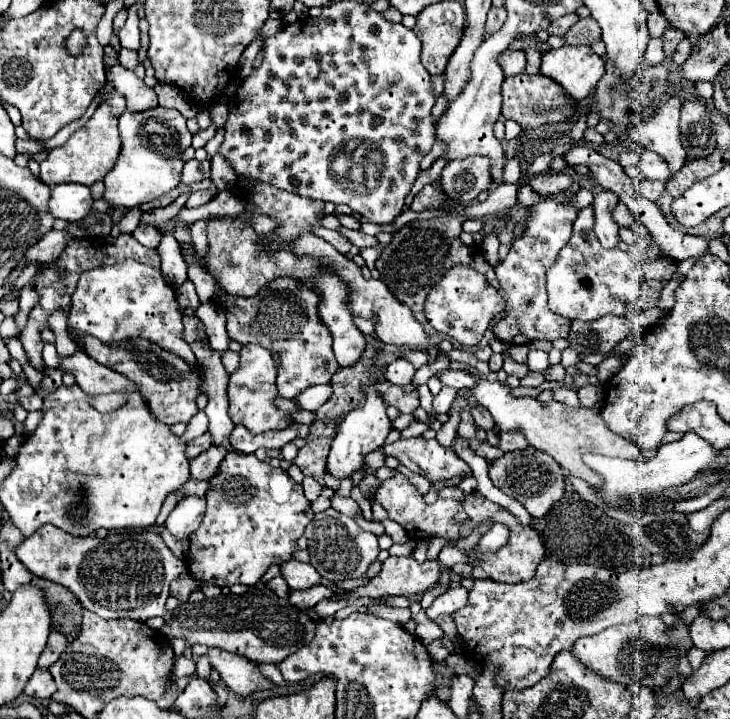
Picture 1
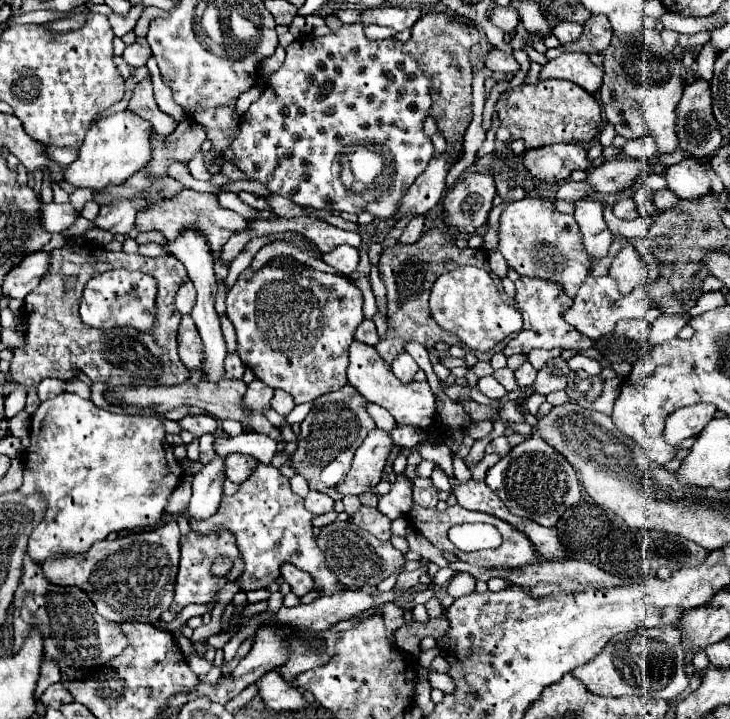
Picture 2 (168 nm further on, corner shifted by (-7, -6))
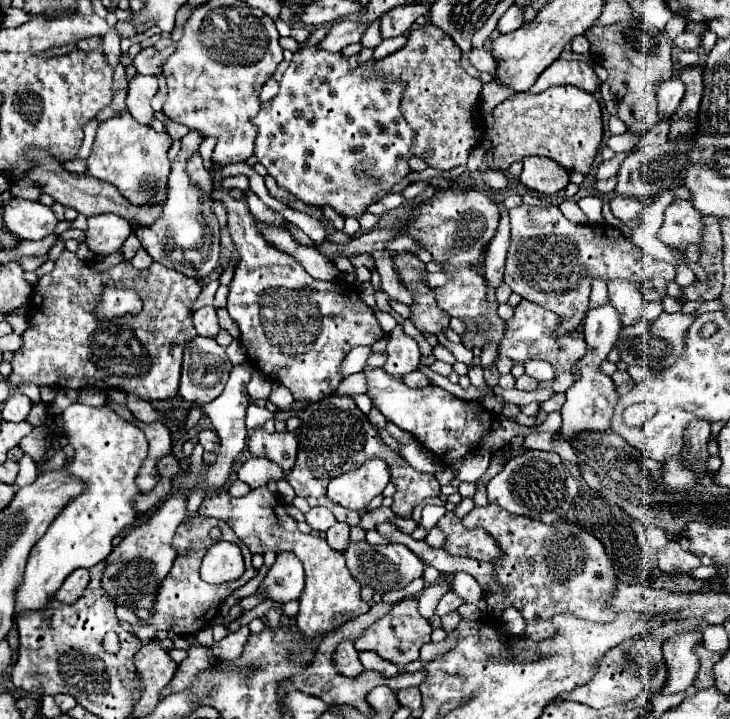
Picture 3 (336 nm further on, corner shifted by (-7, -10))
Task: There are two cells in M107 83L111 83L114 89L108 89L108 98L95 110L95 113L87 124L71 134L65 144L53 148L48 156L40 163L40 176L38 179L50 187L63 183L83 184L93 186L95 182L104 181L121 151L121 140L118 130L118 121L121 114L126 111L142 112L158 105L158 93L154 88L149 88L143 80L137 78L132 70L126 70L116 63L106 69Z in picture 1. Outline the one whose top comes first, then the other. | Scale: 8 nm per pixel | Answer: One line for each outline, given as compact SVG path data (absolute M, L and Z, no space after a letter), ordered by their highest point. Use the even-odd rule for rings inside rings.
M118 63L106 69L106 80L123 95L126 111L142 112L158 105L158 93L154 88L149 88L132 70L126 70Z
M108 89L108 98L95 110L87 124L71 134L65 144L53 148L48 156L40 163L38 179L50 187L63 183L83 184L93 186L95 182L104 181L121 151L121 140L118 130L119 117L126 112L126 100L114 89Z

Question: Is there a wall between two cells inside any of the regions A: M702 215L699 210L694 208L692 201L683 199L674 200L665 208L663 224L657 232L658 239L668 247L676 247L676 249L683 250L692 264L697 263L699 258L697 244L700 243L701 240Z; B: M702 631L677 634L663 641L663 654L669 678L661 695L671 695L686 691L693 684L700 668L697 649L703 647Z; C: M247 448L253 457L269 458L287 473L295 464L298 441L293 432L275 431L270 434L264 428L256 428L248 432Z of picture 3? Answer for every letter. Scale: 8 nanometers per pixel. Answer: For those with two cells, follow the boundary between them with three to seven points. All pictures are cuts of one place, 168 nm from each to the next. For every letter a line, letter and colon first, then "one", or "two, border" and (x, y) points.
A: one
B: one
C: one

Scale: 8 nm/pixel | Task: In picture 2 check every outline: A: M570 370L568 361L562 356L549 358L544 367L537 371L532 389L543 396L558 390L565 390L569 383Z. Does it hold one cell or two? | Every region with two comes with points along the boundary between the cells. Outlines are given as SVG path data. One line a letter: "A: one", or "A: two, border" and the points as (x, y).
A: one

